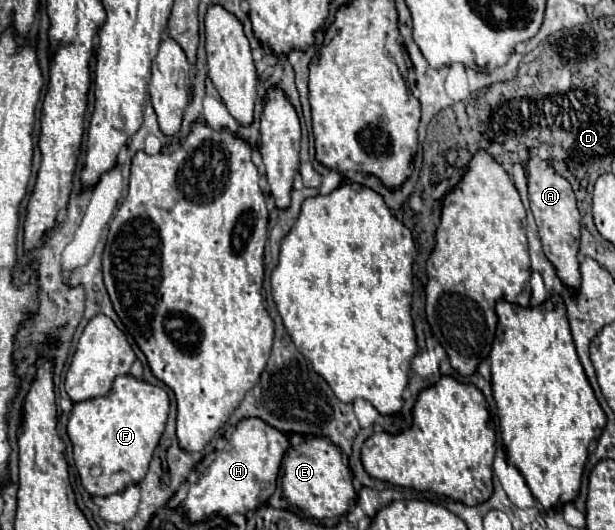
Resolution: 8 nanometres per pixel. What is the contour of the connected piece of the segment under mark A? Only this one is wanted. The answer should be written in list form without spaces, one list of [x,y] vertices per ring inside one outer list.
[[[532,150],[530,160],[526,162],[528,174],[528,192],[530,192],[530,208],[534,220],[538,224],[540,240],[546,258],[554,266],[558,278],[566,284],[566,288],[578,292],[580,288],[580,270],[578,270],[578,246],[580,246],[580,212],[576,208],[576,196],[572,186],[566,178],[558,176],[546,160],[536,156],[538,152]]]

